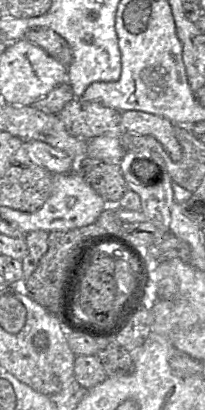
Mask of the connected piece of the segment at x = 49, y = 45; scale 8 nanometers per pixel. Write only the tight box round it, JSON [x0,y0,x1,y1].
[23,28,73,67]

